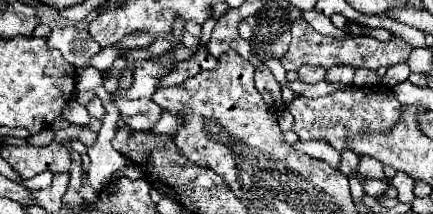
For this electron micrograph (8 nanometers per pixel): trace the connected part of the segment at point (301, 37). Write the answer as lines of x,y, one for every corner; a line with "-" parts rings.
296,19
296,23
292,23
292,43
288,49
288,55
284,55
282,65
286,71
296,71
302,65
320,65
324,69
330,69
334,65
350,65
354,69
364,67
364,69
378,69
378,67
390,67
396,63
406,63
408,55
410,55
412,47
402,41
402,39
392,39
392,41
378,41
374,37
352,37
348,35
346,39
338,41
326,35
316,33
314,29
310,29
310,25
302,19

